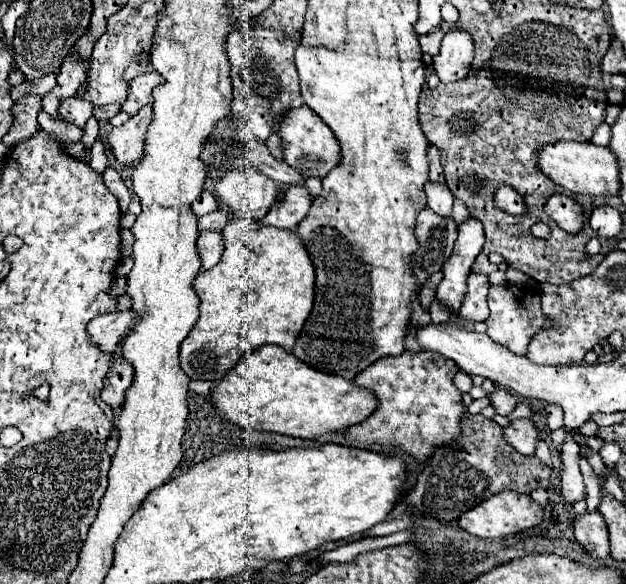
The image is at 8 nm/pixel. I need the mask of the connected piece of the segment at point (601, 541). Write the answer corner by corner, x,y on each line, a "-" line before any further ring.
599,512
583,514
575,518
575,540
589,552
593,560
605,560
609,556
609,532

